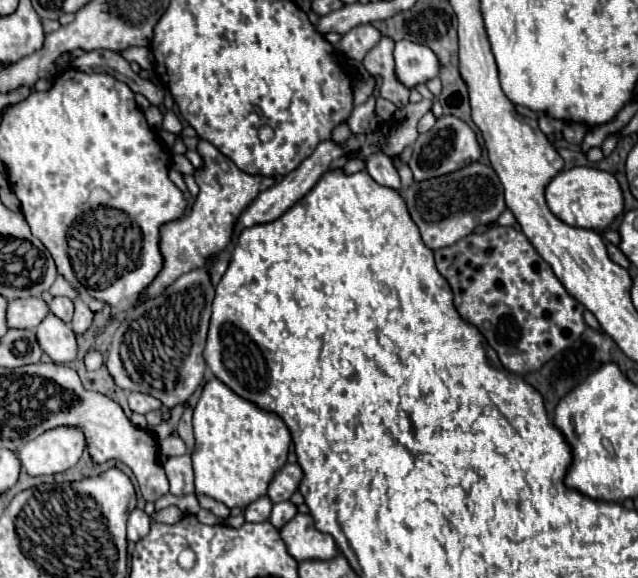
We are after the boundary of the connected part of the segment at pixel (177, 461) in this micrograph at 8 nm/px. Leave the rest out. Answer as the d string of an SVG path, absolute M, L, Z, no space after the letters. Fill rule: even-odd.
M189 455L169 457L163 465L167 479L169 479L169 491L177 497L193 493L193 467Z

